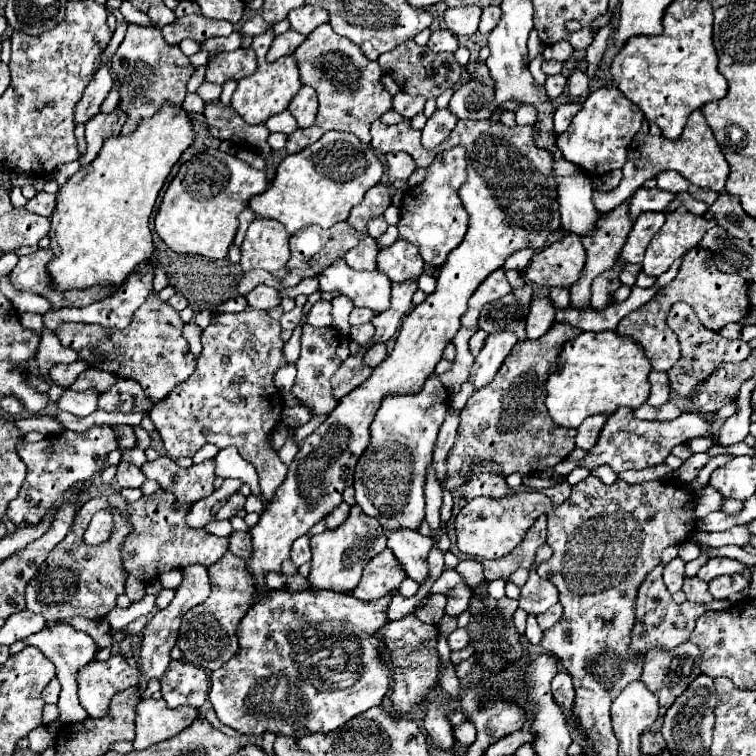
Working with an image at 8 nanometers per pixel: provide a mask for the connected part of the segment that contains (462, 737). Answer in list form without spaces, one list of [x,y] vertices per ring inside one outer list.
[[[462,722],[460,726],[454,728],[454,736],[462,746],[470,746],[476,738],[476,728],[472,722]]]

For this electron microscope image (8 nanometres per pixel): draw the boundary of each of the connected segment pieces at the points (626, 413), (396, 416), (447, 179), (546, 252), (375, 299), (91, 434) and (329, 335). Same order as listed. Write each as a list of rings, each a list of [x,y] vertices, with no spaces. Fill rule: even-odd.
[[[618,408],[614,414],[608,416],[606,426],[602,428],[602,434],[600,434],[598,442],[594,444],[594,448],[588,450],[586,456],[578,462],[572,462],[568,458],[562,460],[558,466],[554,466],[554,472],[558,476],[568,476],[578,466],[592,470],[592,468],[602,466],[602,464],[608,464],[614,472],[642,470],[642,468],[662,464],[674,446],[684,444],[684,442],[694,440],[694,438],[714,438],[712,424],[702,414],[682,412],[672,422],[646,422],[646,420],[634,418],[630,408]]]
[[[434,372],[426,378],[420,392],[414,394],[392,394],[386,396],[386,400],[380,406],[380,414],[376,414],[372,426],[370,426],[370,444],[362,452],[362,458],[356,464],[354,474],[354,490],[356,490],[356,504],[370,516],[378,518],[384,528],[396,530],[396,528],[412,528],[416,530],[420,522],[424,520],[424,480],[426,480],[426,468],[432,462],[432,450],[438,436],[438,430],[444,422],[444,416],[448,412],[448,400],[450,392],[440,382],[440,376]]]
[[[454,146],[450,150],[436,154],[436,160],[428,170],[426,180],[416,188],[406,190],[404,194],[398,222],[400,238],[418,246],[424,262],[432,266],[444,264],[448,252],[462,242],[468,230],[468,212],[464,210],[458,198],[458,190],[464,182],[466,182],[466,150],[464,146]]]
[[[568,234],[562,240],[538,250],[524,270],[528,282],[540,286],[566,286],[570,288],[584,268],[584,246],[580,236]]]
[[[338,258],[320,274],[320,288],[324,292],[334,288],[334,292],[348,296],[354,306],[366,306],[376,314],[390,306],[390,284],[390,278],[380,274],[380,270],[354,270],[346,266],[344,258]]]
[[[92,426],[86,432],[62,432],[58,436],[42,438],[40,442],[22,442],[18,446],[18,454],[28,466],[26,480],[16,500],[8,506],[8,518],[18,526],[36,526],[56,504],[56,500],[74,484],[82,480],[90,480],[98,470],[102,470],[106,456],[116,450],[116,434],[112,426]]]
[[[310,324],[302,326],[302,352],[296,362],[296,368],[298,368],[296,380],[298,382],[294,382],[292,394],[296,396],[300,406],[310,412],[310,416],[326,416],[338,404],[338,400],[332,396],[332,384],[330,384],[330,378],[334,376],[334,372],[342,364],[342,360],[336,356],[338,344],[340,344],[340,336],[334,328],[330,328],[330,326],[328,328],[314,328]]]

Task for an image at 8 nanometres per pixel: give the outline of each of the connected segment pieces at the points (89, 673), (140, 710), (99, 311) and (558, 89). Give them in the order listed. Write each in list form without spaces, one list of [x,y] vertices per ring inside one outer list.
[[[122,654],[110,656],[106,662],[92,660],[78,672],[78,698],[90,718],[104,718],[114,694],[138,686],[140,670],[130,666]]]
[[[140,700],[136,706],[136,738],[134,750],[144,750],[152,744],[168,740],[188,728],[198,710],[192,706],[168,708],[164,700]]]
[[[148,262],[144,266],[144,274],[136,274],[132,272],[126,282],[114,292],[110,294],[110,298],[104,298],[104,300],[98,300],[90,306],[84,306],[84,308],[60,308],[60,310],[48,310],[44,314],[44,326],[50,330],[50,332],[56,332],[56,328],[64,322],[88,322],[88,324],[100,324],[100,326],[106,326],[106,328],[116,328],[116,330],[122,330],[126,328],[130,322],[132,322],[132,316],[134,312],[146,302],[148,294],[152,292],[152,280],[154,280],[154,268],[156,264],[154,262]]]
[[[558,74],[558,76],[548,76],[546,78],[546,84],[544,84],[544,88],[546,88],[546,94],[550,96],[550,98],[558,98],[562,92],[564,92],[564,88],[566,88],[566,76],[564,74]]]

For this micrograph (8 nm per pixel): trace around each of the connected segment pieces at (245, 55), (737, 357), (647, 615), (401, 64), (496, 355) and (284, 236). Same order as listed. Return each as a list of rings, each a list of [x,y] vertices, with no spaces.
[[[238,48],[232,52],[218,52],[206,66],[206,80],[224,84],[228,78],[244,78],[254,74],[256,54],[252,48]]]
[[[678,302],[678,304],[672,306],[672,310],[668,314],[668,326],[678,334],[678,342],[682,346],[682,356],[668,370],[670,388],[674,392],[678,392],[680,396],[690,396],[694,392],[696,384],[702,382],[704,378],[708,378],[718,364],[722,364],[722,362],[742,362],[750,354],[750,346],[744,340],[728,340],[728,338],[722,338],[718,332],[706,330],[698,322],[692,308],[684,302]]]
[[[658,564],[642,582],[640,590],[638,590],[638,602],[636,602],[636,624],[632,628],[632,642],[630,642],[630,652],[632,654],[640,654],[640,652],[648,652],[650,648],[662,646],[662,648],[674,648],[682,642],[688,642],[692,630],[694,630],[694,622],[700,614],[708,612],[708,606],[702,604],[692,604],[685,601],[684,604],[676,604],[672,600],[672,594],[666,590],[666,584],[662,582],[662,570],[664,564]]]
[[[414,40],[404,42],[386,54],[380,54],[378,64],[382,72],[388,74],[400,86],[402,92],[412,96],[424,96],[424,98],[438,98],[444,90],[454,88],[462,74],[462,66],[456,62],[454,54],[448,52],[436,54],[428,50],[428,46],[418,46]]]
[[[502,330],[498,334],[490,334],[486,338],[484,348],[476,356],[474,366],[470,370],[470,380],[474,382],[476,388],[486,386],[494,378],[494,374],[498,372],[498,368],[502,366],[504,358],[510,354],[510,350],[516,342],[518,342],[518,338],[510,330]]]
[[[254,218],[240,246],[242,270],[244,272],[258,268],[266,272],[282,270],[290,260],[288,238],[290,234],[276,220]]]

